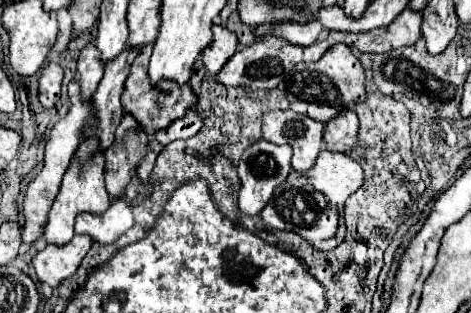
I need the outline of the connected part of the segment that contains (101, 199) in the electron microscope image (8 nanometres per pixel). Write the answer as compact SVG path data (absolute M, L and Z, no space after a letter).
M91 139L87 143L79 145L77 157L71 161L67 173L63 175L63 183L59 189L59 195L49 211L49 219L45 225L45 241L49 245L67 245L67 241L71 241L73 237L73 225L77 215L81 213L105 213L105 209L109 209L109 197L105 191L105 161L103 161L103 153L99 153L97 143Z

